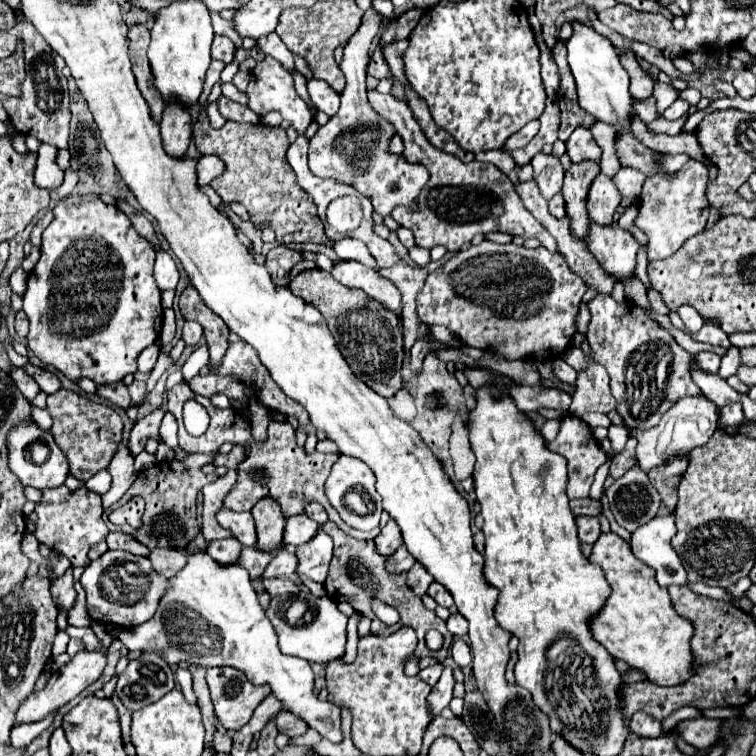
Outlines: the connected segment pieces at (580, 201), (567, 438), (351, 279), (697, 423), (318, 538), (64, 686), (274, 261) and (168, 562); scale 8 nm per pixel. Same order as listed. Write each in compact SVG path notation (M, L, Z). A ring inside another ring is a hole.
M582 160L578 164L572 164L570 170L566 170L564 174L562 194L566 200L566 214L572 220L572 232L582 240L586 238L586 228L590 224L590 218L586 216L586 188L598 172L598 162Z
M566 416L548 448L568 460L568 498L586 498L596 470L606 462L590 426L576 416Z
M338 260L338 262L334 262L330 274L338 282L342 282L350 288L362 288L372 298L386 304L386 308L394 310L400 316L402 302L400 302L398 288L388 278L384 278L376 268L368 268L356 260Z
M704 396L682 398L666 412L666 416L662 416L658 426L648 428L648 430L638 430L638 428L630 430L628 428L628 436L638 440L638 446L636 446L638 466L644 472L650 472L656 466L660 466L672 458L678 458L678 456L688 456L694 448L706 444L710 440L710 436L714 434L714 430L718 428L716 410L718 410L718 406Z
M318 530L312 540L308 540L306 544L296 548L296 556L298 556L296 574L306 576L306 578L322 584L326 580L328 564L332 558L330 536L324 530Z
M82 648L68 664L64 664L62 668L58 668L52 676L50 676L50 680L48 680L48 684L46 684L46 688L42 690L42 692L34 692L34 694L30 694L28 698L26 698L26 702L20 706L20 710L16 712L16 726L20 726L20 724L26 724L26 722L36 722L36 720L42 720L48 712L52 712L52 710L58 710L58 708L62 708L64 704L68 704L74 696L78 696L84 688L88 688L92 682L96 682L98 680L98 676L102 674L102 670L104 670L104 666L106 666L106 652L102 652L102 650L86 650L86 648Z
M276 246L267 253L264 266L268 272L278 274L280 278L284 278L284 280L280 280L282 284L288 284L286 276L290 272L290 268L296 266L300 260L302 260L302 256L300 256L298 250Z
M154 548L148 554L148 560L152 562L154 570L166 578L174 576L174 572L178 572L186 564L184 550L174 550L174 548Z

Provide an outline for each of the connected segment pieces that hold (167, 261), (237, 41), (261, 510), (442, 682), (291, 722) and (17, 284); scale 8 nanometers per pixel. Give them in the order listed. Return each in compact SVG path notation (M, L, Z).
M162 248L156 250L156 266L154 266L154 278L160 290L168 290L168 288L176 288L178 284L178 268L174 264L174 260L170 258L168 252L164 252Z
M210 11L210 16L215 35L230 37L230 39L234 42L236 48L241 48L243 39L234 30L233 22L231 20L222 19L216 12Z
M262 498L252 508L252 516L256 520L258 532L258 548L260 550L276 550L282 542L282 528L284 528L284 512L280 504L272 498Z
M446 666L440 680L436 682L436 686L432 688L430 696L426 698L428 700L428 710L430 710L430 716L436 718L440 716L440 712L450 704L452 700L452 688L454 688L454 676L452 676L452 668Z
M280 712L276 716L276 726L280 730L280 734L286 734L288 738L296 738L296 736L302 736L310 726L300 720L298 716L294 716L292 712Z
M18 268L12 276L10 276L10 286L12 286L12 290L16 292L16 294L24 294L24 290L26 290L26 272L22 270L22 268Z

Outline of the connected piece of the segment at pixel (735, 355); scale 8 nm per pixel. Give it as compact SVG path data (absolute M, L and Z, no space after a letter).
M730 346L730 348L726 350L726 354L722 356L722 364L720 364L720 372L718 372L718 374L720 374L722 378L728 378L728 376L736 374L738 366L740 366L740 348Z

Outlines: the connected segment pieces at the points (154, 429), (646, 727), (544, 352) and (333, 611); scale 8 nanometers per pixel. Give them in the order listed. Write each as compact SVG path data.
M158 408L154 410L152 414L144 416L142 420L138 420L130 432L130 452L132 456L140 454L146 446L146 440L154 438L154 440L160 440L160 432L158 432L158 426L160 426L160 420L164 416L164 410Z
M636 712L630 722L630 732L636 736L648 736L648 738L658 738L658 736L668 736L668 732L662 730L662 722L646 716L644 712Z
M484 240L478 246L470 246L464 250L458 250L452 258L448 258L440 268L436 268L432 274L428 274L424 288L420 290L418 298L416 298L416 310L418 310L418 318L426 324L442 324L446 328L450 328L454 334L460 336L462 342L466 342L472 348L478 348L482 352L500 352L506 360L558 360L564 356L564 352L570 348L570 342L576 334L576 318L578 318L578 310L580 310L580 302L584 292L588 290L586 282L576 276L570 266L566 264L564 256L560 252L548 252L546 248L536 248L536 250L528 250L524 246L516 246L516 244L498 244L492 240Z
M280 594L280 596L274 596L268 604L268 608L264 610L266 612L266 618L272 622L276 634L278 634L278 644L280 644L280 650L290 654L290 656L298 656L298 658L304 658L308 662L320 662L320 664L326 664L334 658L340 658L344 656L344 644L346 644L346 624L348 624L348 616L342 614L338 608L336 608L336 602L328 596L324 598L314 598L314 620L310 624L302 624L302 626L290 626L286 622L286 610L288 606L298 600L298 594Z

